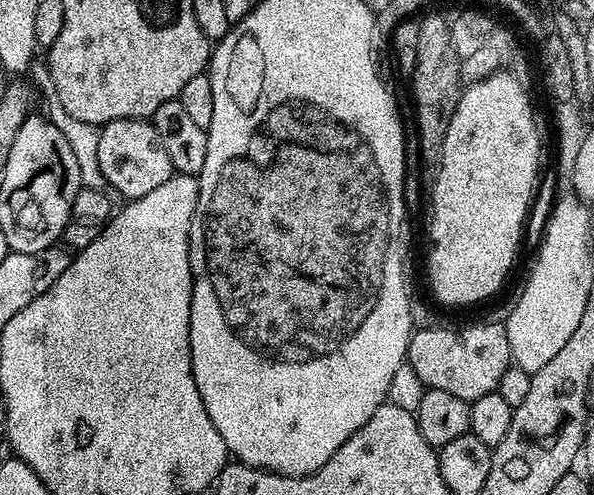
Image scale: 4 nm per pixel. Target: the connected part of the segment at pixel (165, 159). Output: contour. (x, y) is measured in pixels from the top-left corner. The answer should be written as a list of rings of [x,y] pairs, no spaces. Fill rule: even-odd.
[[[123,118],[107,122],[99,127],[99,131],[98,164],[102,168],[102,176],[113,191],[116,189],[118,193],[125,194],[125,199],[146,196],[146,192],[154,192],[158,184],[166,184],[166,180],[172,177],[170,152],[166,152],[166,144],[162,144],[162,136],[158,136],[151,121]]]

